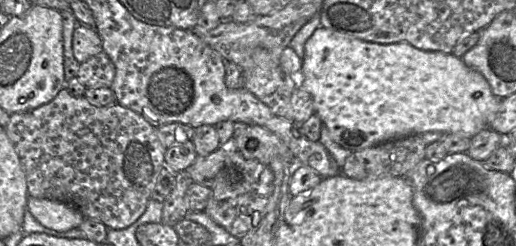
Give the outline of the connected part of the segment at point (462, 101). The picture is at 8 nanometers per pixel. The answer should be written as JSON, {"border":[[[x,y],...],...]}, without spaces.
{"border":[[[323,26],[316,28],[305,43],[305,54],[302,58],[301,73],[303,75],[301,87],[311,95],[314,113],[319,116],[322,124],[327,127],[330,138],[352,152],[389,140],[410,135],[420,135],[429,131],[440,131],[444,134],[457,133],[472,138],[483,129],[489,127],[499,109],[500,103],[500,98],[493,94],[491,86],[483,74],[466,66],[462,58],[454,56],[453,53],[446,54],[440,51],[424,51],[407,42],[380,44],[364,41],[349,35],[334,32]]]}

